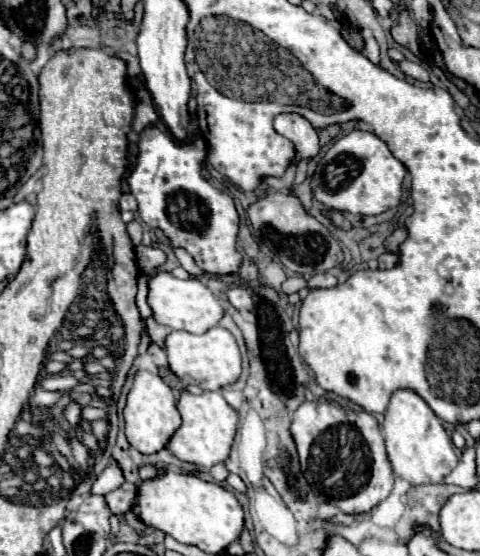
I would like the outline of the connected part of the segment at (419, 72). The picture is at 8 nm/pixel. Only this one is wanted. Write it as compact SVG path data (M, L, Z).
M404 59L404 61L400 61L400 69L408 75L408 77L412 77L412 79L416 79L416 81L430 81L430 73L420 65L420 63L414 63L414 61L408 61L408 59Z

